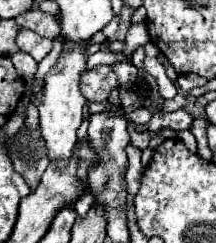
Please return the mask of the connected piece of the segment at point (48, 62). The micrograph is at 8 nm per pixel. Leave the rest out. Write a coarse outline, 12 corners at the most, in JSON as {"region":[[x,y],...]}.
{"region":[[60,35],[53,40],[48,56],[39,64],[35,79],[44,82],[63,48]]}

